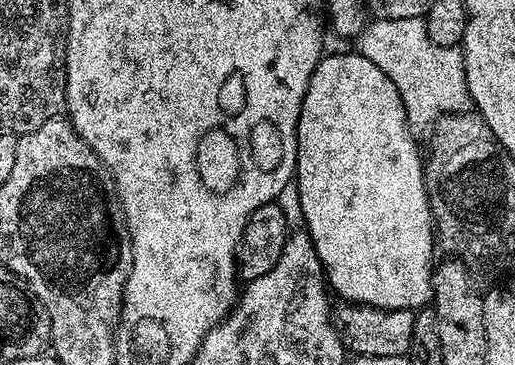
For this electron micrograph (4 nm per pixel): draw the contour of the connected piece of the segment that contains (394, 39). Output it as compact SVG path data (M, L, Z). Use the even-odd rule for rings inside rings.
M424 18L370 21L357 35L355 45L356 53L367 56L367 60L399 88L407 120L414 131L432 127L438 118L464 111L470 105L464 53L456 46L435 44L431 36L427 36ZM385 46L389 46L389 50L385 50Z

